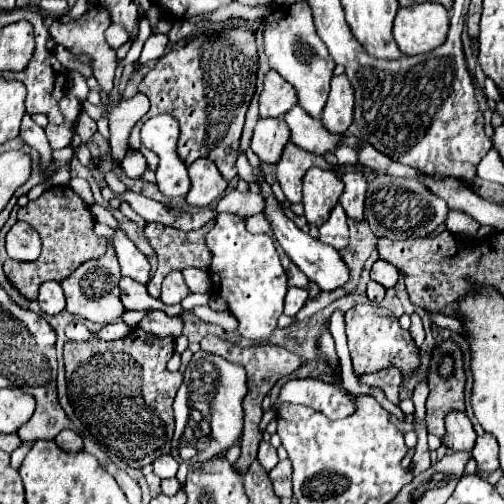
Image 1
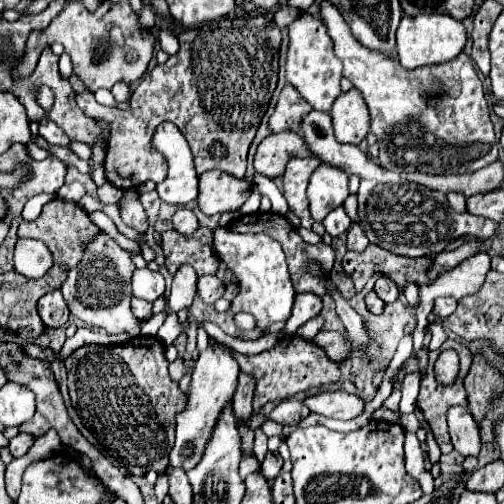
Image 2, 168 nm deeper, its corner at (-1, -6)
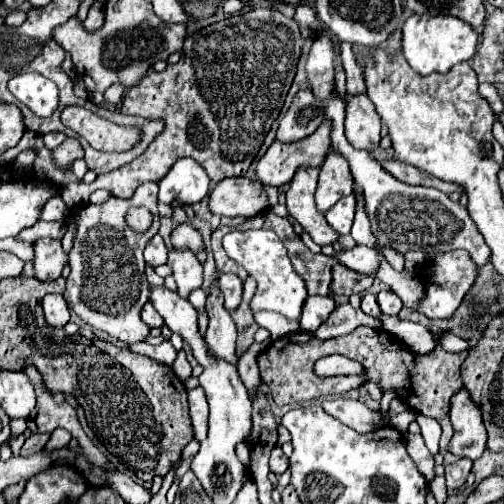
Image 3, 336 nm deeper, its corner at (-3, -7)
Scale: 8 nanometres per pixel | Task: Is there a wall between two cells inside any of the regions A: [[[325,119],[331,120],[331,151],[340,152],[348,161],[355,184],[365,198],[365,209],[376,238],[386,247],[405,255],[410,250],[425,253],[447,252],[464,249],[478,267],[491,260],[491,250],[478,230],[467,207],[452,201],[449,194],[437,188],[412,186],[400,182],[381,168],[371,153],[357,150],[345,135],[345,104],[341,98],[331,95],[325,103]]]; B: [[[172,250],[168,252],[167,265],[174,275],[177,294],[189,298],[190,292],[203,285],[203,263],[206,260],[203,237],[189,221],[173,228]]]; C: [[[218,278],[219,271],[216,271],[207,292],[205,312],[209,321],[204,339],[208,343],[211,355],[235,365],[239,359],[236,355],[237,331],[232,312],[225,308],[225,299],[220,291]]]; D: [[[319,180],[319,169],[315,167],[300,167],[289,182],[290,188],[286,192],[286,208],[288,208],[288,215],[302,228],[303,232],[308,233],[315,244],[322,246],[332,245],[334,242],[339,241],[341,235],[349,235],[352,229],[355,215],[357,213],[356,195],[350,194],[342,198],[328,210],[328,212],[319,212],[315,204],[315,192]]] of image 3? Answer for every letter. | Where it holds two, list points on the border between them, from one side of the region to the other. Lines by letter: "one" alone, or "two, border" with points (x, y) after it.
A: one
B: two, border (173, 248), (188, 248), (202, 263)
C: one
D: two, border (325, 213), (324, 216), (327, 223), (341, 234)

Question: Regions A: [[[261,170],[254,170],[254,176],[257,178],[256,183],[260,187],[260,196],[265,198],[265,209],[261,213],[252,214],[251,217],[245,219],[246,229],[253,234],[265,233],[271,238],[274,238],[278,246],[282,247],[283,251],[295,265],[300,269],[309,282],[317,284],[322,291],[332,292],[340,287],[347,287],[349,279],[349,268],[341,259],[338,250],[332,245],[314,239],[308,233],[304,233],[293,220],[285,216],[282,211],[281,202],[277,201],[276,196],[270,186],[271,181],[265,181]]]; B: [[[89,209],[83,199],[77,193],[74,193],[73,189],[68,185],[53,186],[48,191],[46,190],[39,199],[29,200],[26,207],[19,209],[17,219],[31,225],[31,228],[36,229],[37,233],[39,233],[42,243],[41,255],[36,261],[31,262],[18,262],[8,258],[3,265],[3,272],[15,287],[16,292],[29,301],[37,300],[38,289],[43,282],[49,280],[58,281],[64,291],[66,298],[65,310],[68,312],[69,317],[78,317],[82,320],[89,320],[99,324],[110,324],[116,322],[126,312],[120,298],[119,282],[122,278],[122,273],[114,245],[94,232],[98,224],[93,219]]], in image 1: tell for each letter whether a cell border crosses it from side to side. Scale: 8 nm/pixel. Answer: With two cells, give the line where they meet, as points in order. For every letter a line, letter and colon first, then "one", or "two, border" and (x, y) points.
A: two, border (261, 212), (269, 222), (274, 237)
B: two, border (108, 241), (101, 256), (85, 260), (60, 282)

